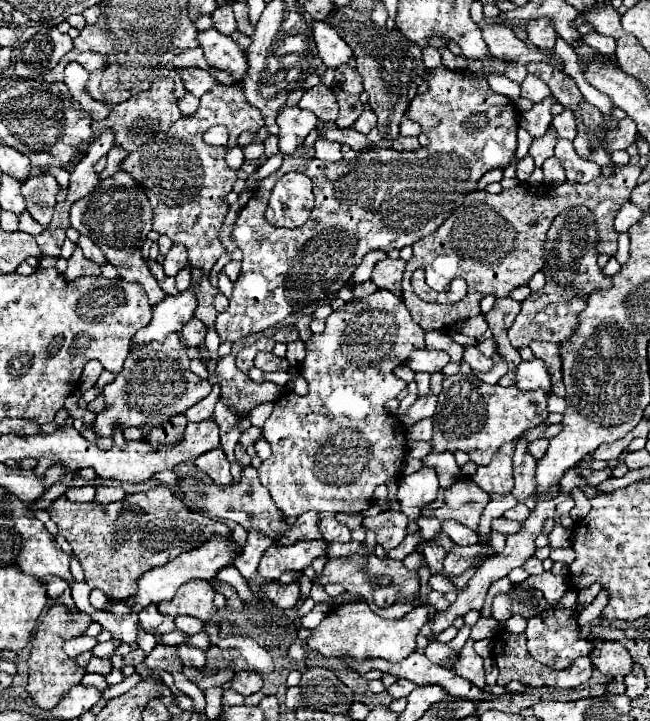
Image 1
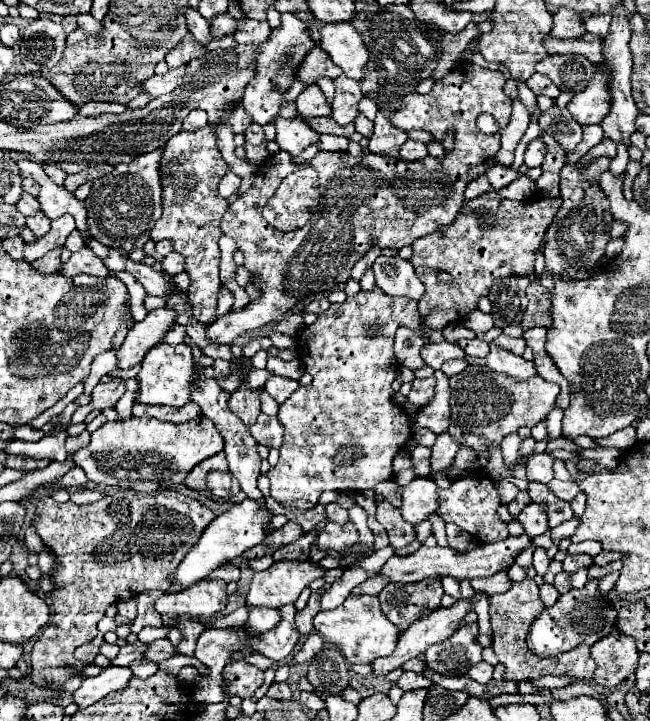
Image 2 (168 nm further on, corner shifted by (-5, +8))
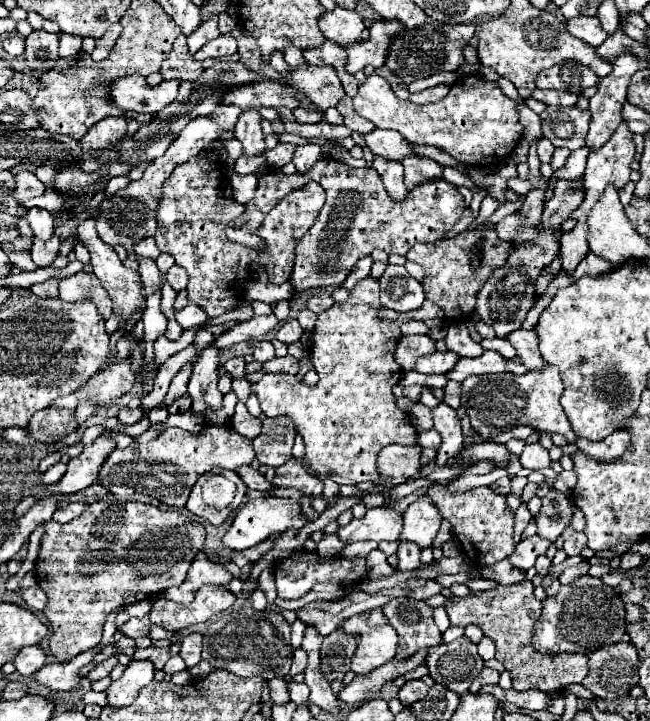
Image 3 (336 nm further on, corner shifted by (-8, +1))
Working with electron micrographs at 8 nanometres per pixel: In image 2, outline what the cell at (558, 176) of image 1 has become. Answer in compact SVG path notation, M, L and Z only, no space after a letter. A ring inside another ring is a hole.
M551 107L549 111L545 111L539 119L539 125L545 133L549 133L553 139L557 139L563 149L565 155L569 155L581 141L581 125L571 117L571 113L567 109L559 109L559 107Z

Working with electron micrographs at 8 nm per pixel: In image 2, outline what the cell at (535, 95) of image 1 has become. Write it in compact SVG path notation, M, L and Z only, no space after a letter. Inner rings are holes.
M533 73L529 79L527 79L527 87L535 93L535 95L547 95L547 97L553 97L557 99L559 97L559 89L553 85L553 81L549 81L547 75L541 75L541 73Z

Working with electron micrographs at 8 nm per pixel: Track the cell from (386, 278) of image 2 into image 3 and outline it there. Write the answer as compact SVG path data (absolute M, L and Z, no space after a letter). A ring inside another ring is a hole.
M388 266L380 278L380 302L396 312L418 310L424 302L424 290L404 266Z

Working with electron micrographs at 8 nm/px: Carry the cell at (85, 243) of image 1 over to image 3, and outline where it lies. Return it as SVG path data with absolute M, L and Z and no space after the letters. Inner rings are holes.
M188 304L186 308L182 308L182 310L176 314L176 320L178 320L178 324L186 330L186 328L192 328L192 326L204 326L210 318L208 318L208 314L206 314L200 306Z

